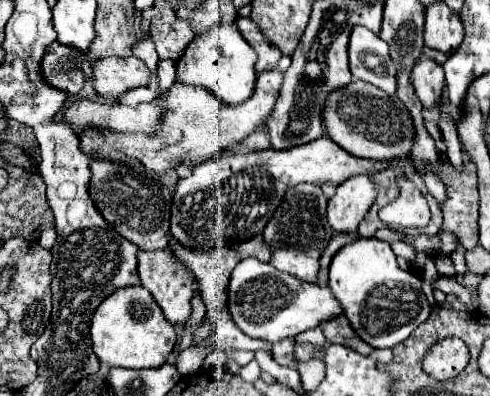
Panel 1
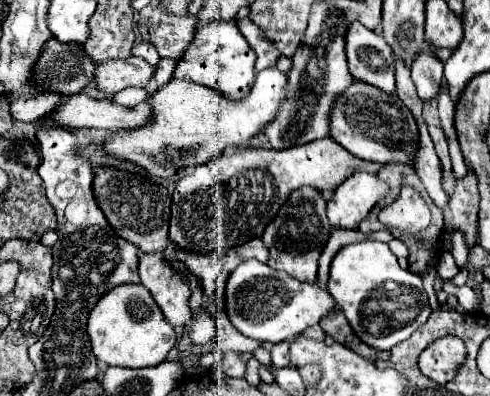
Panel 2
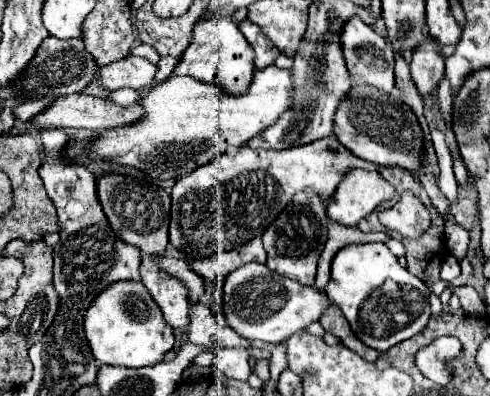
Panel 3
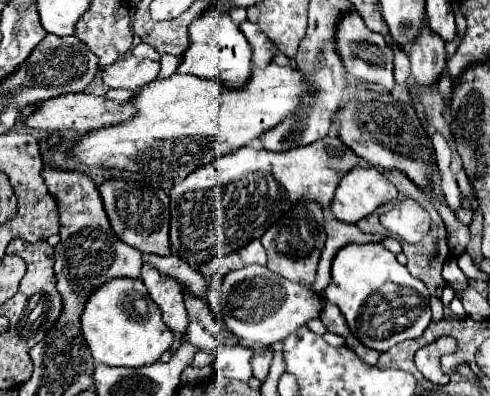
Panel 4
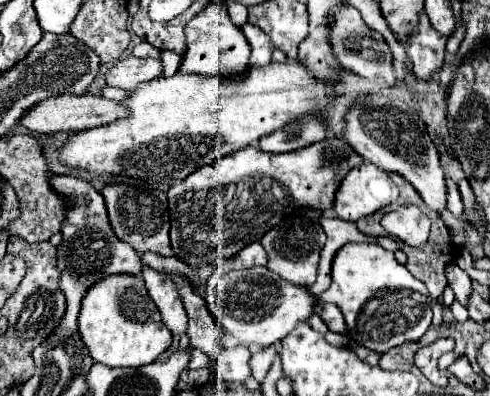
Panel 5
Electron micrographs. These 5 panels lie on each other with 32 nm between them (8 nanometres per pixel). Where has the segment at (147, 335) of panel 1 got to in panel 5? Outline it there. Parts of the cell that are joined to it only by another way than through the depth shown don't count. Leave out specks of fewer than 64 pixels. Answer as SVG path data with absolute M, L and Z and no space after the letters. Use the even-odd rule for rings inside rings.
M108 276L102 282L94 284L84 300L82 300L82 310L80 310L80 318L78 318L78 328L80 328L80 336L86 344L86 348L90 350L90 356L94 358L94 362L112 366L112 368L120 368L120 366L144 366L144 364L152 364L158 360L158 356L170 348L172 344L172 332L162 324L160 320L160 312L154 304L154 310L150 296L144 288L144 280L140 280L138 276ZM136 292L142 294L144 308L140 310L138 306L134 306L132 296L136 296Z

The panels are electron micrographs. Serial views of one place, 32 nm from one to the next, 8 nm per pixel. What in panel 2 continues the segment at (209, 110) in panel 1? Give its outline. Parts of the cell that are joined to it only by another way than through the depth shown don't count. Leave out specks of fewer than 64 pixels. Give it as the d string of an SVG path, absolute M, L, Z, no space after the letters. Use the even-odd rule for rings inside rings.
M278 68L258 72L250 96L240 102L226 100L208 86L174 78L148 100L154 110L152 124L148 124L148 128L144 126L140 130L124 130L116 134L106 142L106 150L122 160L140 164L154 176L170 178L180 168L194 168L216 158L228 146L238 148L248 144L256 132L274 120L276 108L286 94L284 88L286 72L280 72Z

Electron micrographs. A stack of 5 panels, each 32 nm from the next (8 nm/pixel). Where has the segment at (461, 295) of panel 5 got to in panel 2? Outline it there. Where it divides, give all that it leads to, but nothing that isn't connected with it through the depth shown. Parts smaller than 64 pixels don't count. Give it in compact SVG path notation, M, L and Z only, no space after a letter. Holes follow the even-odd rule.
M446 252L440 254L440 260L436 264L436 270L438 270L438 274L440 274L442 280L452 280L458 274L458 268L454 264L452 254L446 254Z

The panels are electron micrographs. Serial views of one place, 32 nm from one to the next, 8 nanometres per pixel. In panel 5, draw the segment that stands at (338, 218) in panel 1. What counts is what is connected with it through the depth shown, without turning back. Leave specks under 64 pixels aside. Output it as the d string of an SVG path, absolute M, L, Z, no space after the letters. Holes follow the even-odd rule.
M366 162L362 166L352 168L352 172L344 176L336 192L332 210L340 220L356 222L392 204L396 198L398 188L388 178L388 174L376 168L374 164Z

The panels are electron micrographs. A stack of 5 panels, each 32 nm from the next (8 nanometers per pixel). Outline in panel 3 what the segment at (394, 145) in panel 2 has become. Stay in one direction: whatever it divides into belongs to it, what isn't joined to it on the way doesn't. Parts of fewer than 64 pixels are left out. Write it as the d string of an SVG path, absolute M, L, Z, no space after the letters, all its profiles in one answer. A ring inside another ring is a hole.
M352 86L348 96L340 102L334 116L334 136L362 160L380 166L402 166L418 176L420 158L424 152L422 130L414 112L392 94L372 86Z

